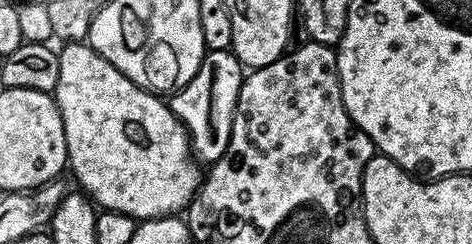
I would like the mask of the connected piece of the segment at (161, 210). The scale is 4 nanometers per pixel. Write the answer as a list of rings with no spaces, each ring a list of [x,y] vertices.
[[[89,42],[67,43],[58,51],[58,60],[60,61],[60,81],[56,88],[56,102],[58,112],[64,121],[64,141],[66,142],[66,158],[68,160],[69,170],[74,170],[74,175],[78,178],[78,183],[83,192],[99,208],[115,211],[116,213],[124,213],[128,217],[132,217],[136,221],[145,221],[147,219],[164,219],[167,217],[177,216],[179,213],[185,212],[190,206],[190,202],[194,200],[194,194],[198,192],[198,185],[202,182],[204,175],[200,170],[199,164],[196,162],[195,156],[190,149],[190,134],[186,132],[185,125],[170,112],[169,106],[165,102],[162,103],[157,94],[148,91],[144,87],[138,87],[124,73],[120,73],[120,69],[116,69],[111,63],[100,53],[96,53]]]

